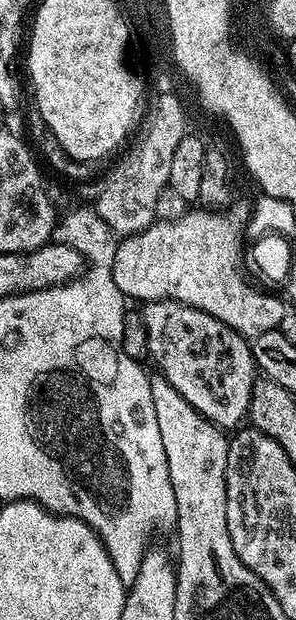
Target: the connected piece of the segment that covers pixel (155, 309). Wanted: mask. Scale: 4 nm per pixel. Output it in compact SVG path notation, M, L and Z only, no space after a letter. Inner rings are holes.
M148 300L142 307L147 355L150 363L159 367L156 368L158 375L164 376L169 386L173 386L173 390L177 390L177 394L181 394L181 398L185 398L185 402L209 422L224 430L238 429L248 419L249 402L257 379L248 337L233 330L233 326L225 326L221 318L213 318L213 314L205 314L205 310L197 310L180 300Z

